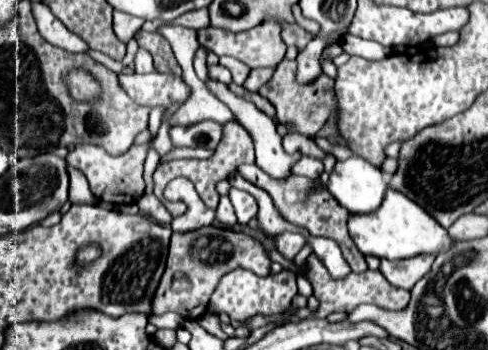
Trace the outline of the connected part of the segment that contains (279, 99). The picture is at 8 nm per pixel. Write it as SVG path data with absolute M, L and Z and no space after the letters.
M283 58L275 68L273 78L259 88L259 94L265 96L277 108L275 120L279 124L291 128L291 132L295 132L295 134L311 138L319 132L319 128L323 128L327 118L335 116L335 98L331 96L333 80L327 74L319 74L317 80L313 80L309 84L299 84L295 80L295 72L297 72L297 62Z

